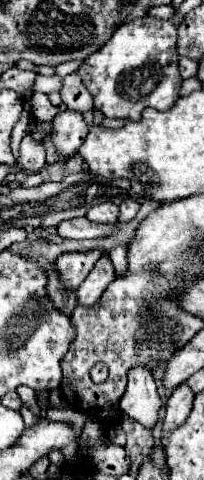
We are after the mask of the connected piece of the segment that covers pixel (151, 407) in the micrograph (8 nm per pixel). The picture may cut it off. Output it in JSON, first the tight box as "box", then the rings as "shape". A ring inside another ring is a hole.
{"box":[119,364,161,428],"shape":[[[137,364],[129,370],[129,384],[119,402],[123,414],[135,418],[145,428],[153,428],[157,422],[157,412],[161,408],[161,398],[157,394],[151,370]]]}

